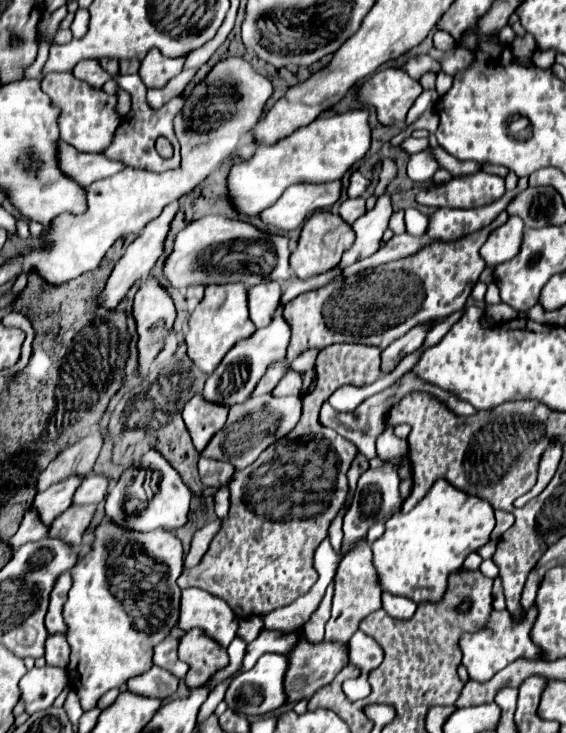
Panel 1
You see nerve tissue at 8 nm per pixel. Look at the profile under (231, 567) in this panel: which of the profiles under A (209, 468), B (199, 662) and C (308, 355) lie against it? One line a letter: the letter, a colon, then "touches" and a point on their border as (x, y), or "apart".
A: touches (231, 478)
B: apart
C: touches (315, 359)

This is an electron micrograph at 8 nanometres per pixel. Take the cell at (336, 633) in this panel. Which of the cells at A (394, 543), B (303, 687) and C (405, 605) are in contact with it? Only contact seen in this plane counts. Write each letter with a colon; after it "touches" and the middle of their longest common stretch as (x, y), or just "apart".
A: touches (375, 570)
B: touches (335, 640)
C: touches (381, 600)

